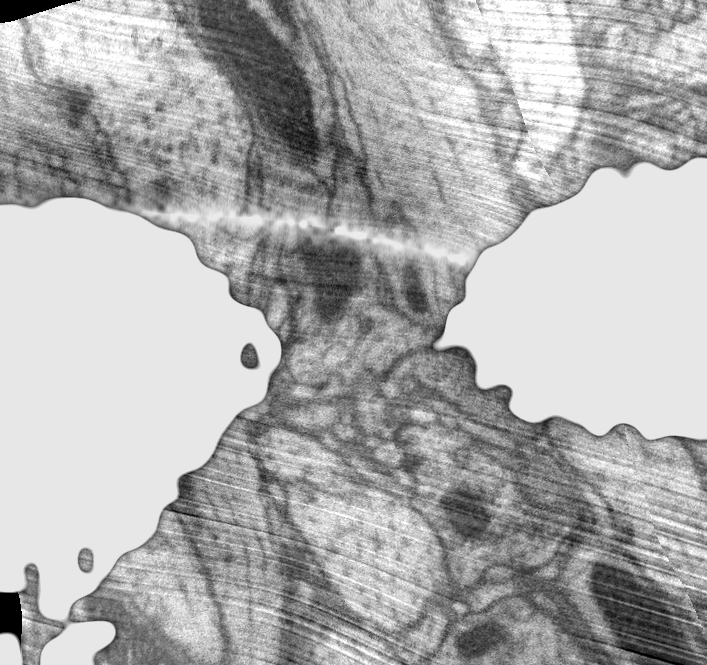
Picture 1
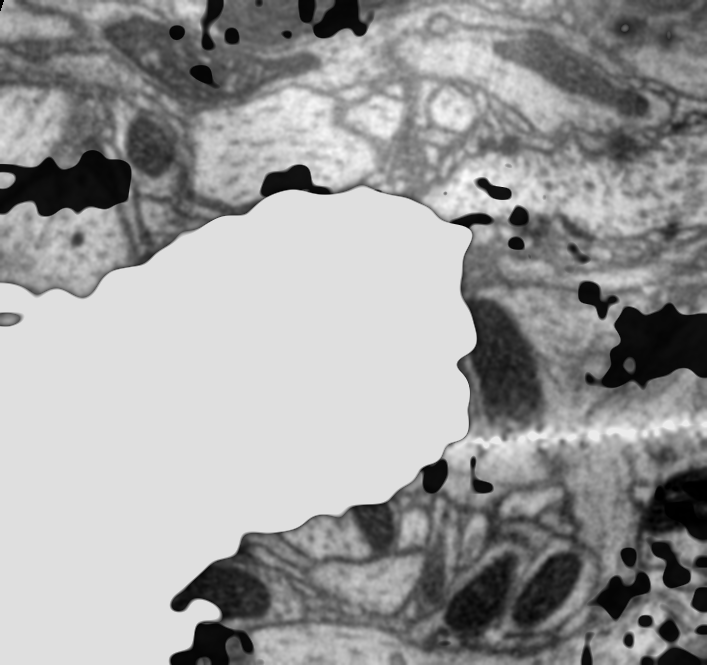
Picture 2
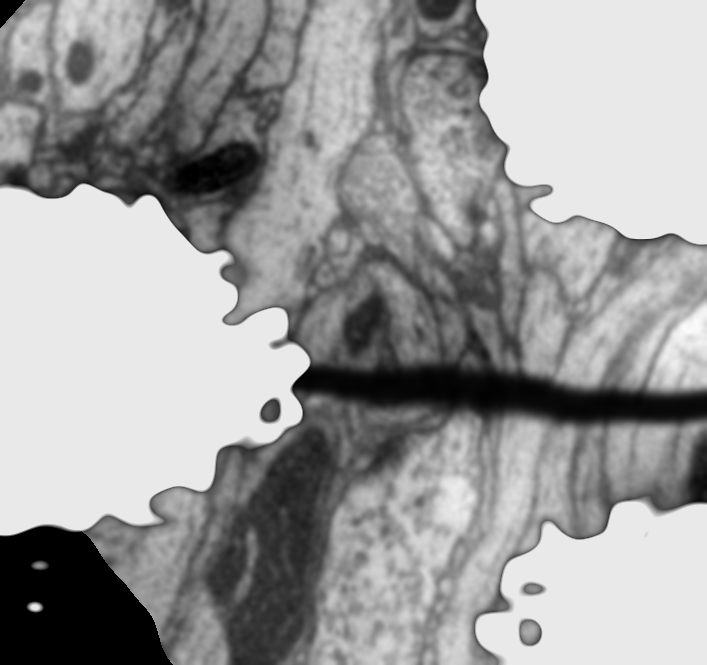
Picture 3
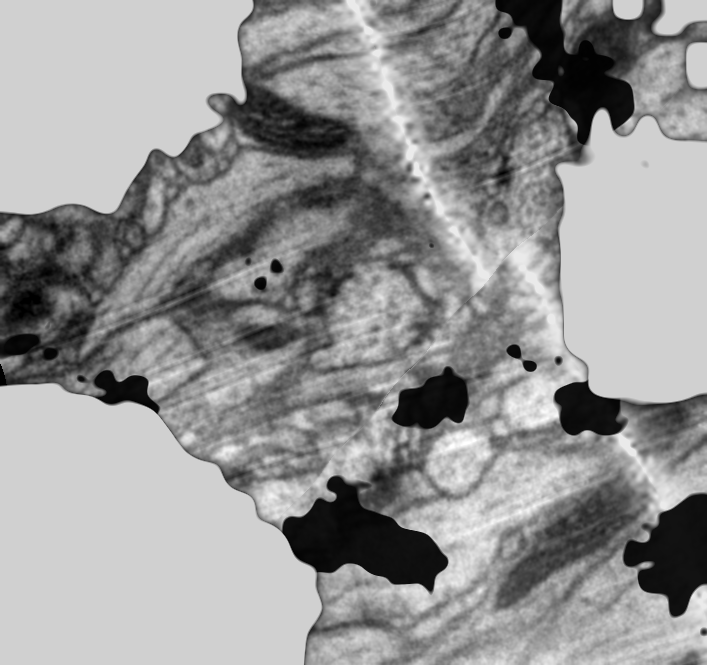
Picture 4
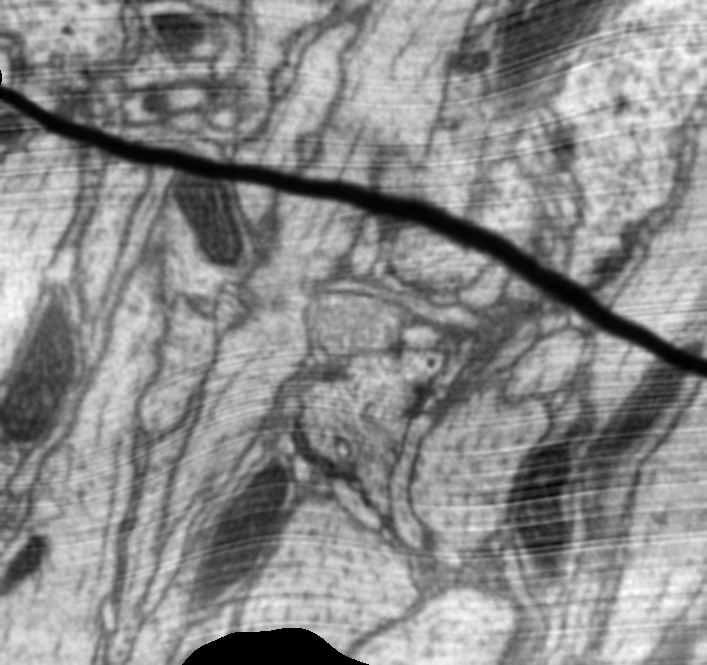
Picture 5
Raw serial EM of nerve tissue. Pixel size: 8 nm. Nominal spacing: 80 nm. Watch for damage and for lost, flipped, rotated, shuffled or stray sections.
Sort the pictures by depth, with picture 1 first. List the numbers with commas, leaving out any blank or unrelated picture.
1, 3, 5, 4, 2

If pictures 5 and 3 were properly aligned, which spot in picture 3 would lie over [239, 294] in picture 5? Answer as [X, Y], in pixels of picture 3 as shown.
[278, 132]

